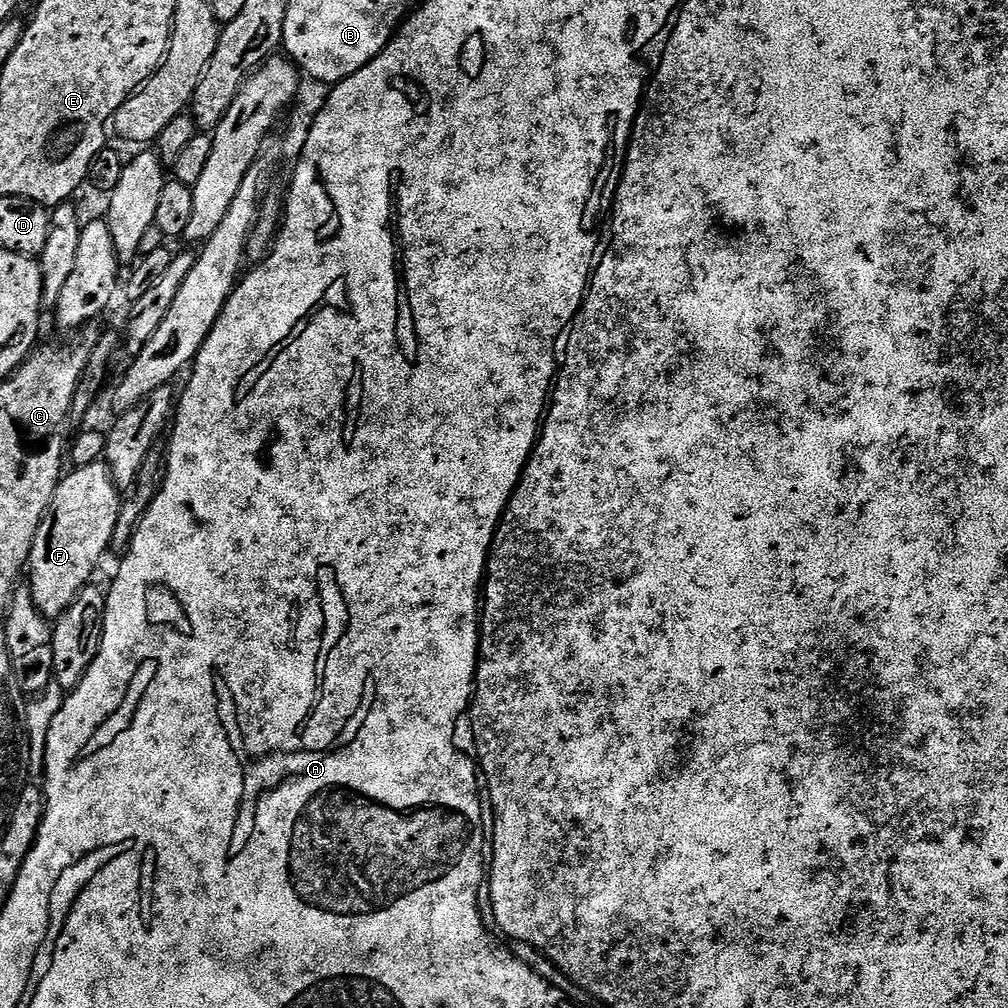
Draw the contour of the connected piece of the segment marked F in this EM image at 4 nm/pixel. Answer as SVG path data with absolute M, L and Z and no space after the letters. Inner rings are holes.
M107 464L82 465L73 467L71 471L61 479L42 518L42 526L38 526L34 550L30 550L26 569L27 591L32 594L34 606L38 606L49 622L58 619L80 596L80 591L93 583L95 576L92 575L104 551L112 548L114 530L120 517L122 493L114 486Z

